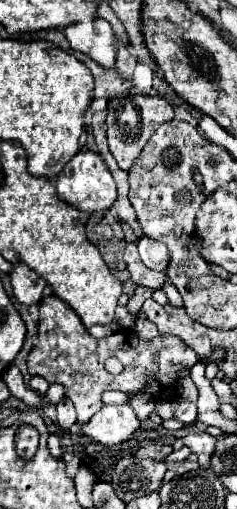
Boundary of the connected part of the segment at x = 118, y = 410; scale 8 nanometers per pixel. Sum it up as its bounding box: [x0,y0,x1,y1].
[82,403,140,447]

